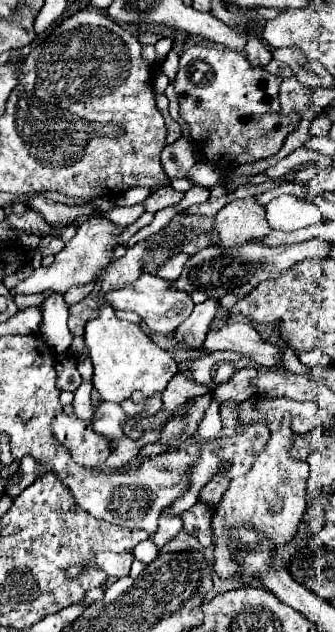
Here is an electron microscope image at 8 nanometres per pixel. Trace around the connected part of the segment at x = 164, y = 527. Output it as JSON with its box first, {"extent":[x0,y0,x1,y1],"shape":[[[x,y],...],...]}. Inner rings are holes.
{"extent":[153,517,183,547],"shape":[[[159,517],[159,531],[155,533],[153,541],[157,543],[157,547],[167,545],[171,539],[177,537],[181,527],[183,527],[183,523],[179,521],[179,517]]]}

